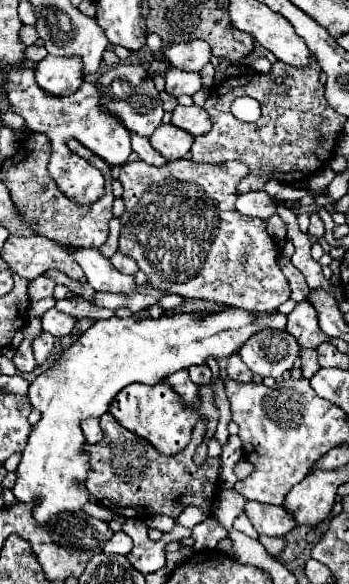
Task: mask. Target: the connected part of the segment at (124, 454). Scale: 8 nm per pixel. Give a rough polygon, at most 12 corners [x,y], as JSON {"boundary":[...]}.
{"boundary":[[109,414],[87,490],[119,516],[209,516],[221,460],[193,464],[203,428],[163,456]]}

